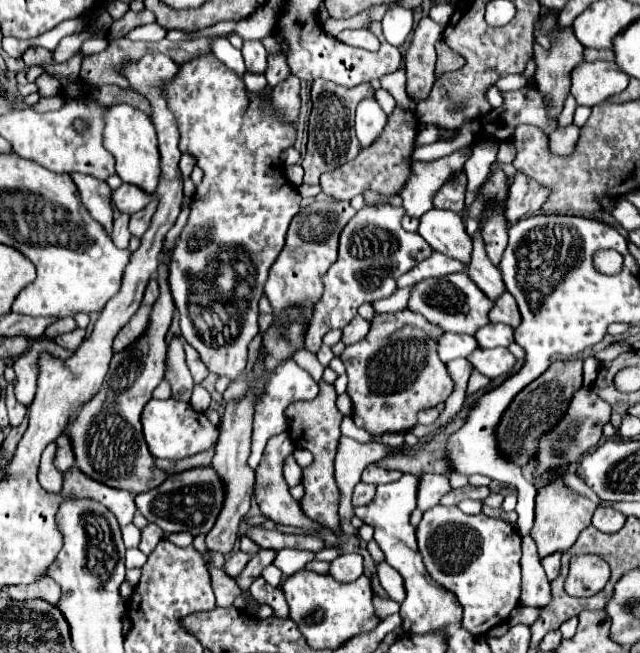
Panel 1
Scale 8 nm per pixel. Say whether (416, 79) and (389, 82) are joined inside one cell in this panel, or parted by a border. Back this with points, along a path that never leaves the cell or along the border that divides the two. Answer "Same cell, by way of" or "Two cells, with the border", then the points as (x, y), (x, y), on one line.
Two cells, with the border (403, 66), (405, 68), (407, 76), (407, 95), (413, 102), (417, 104)

